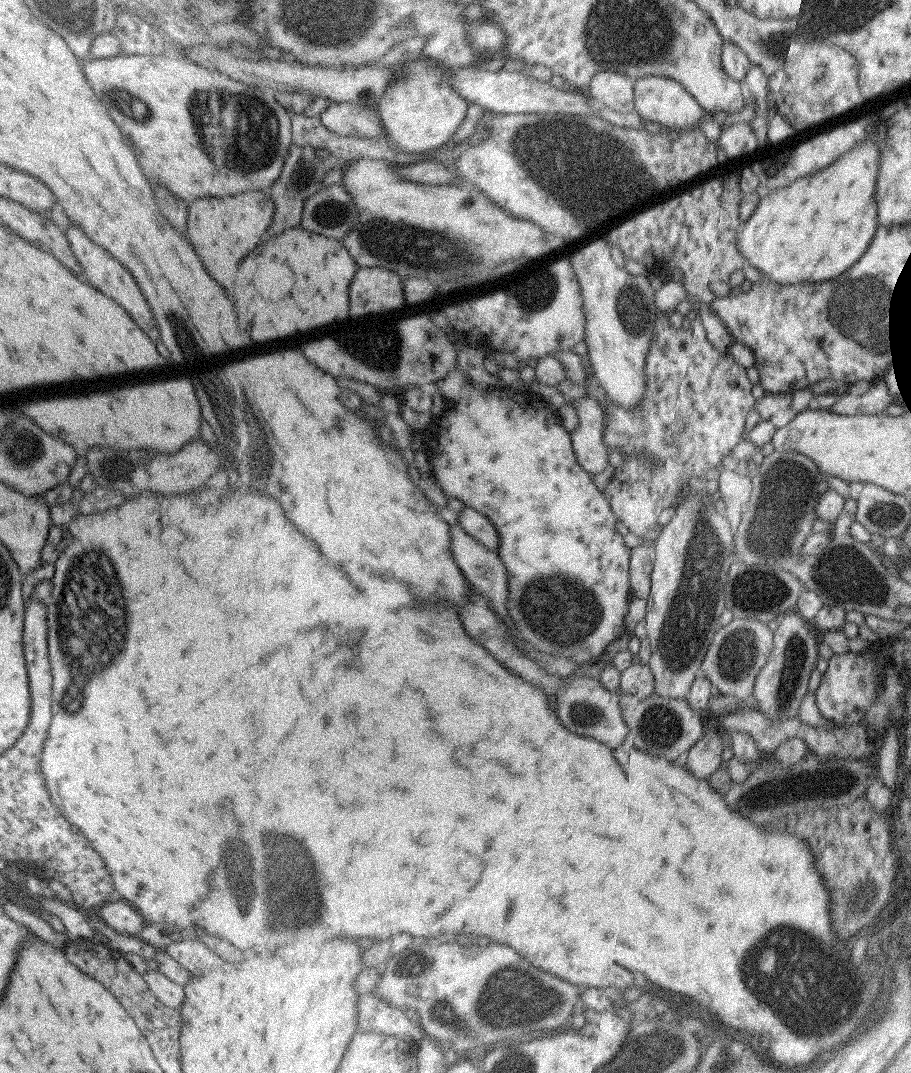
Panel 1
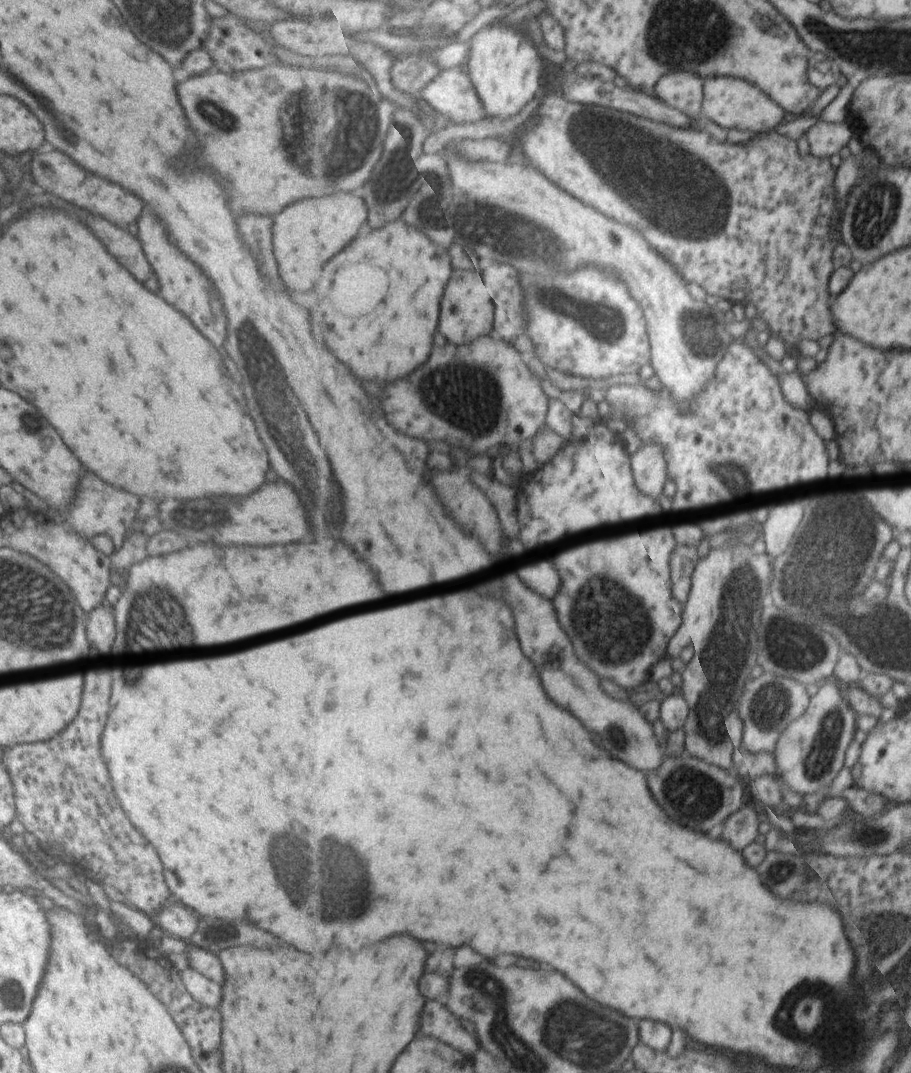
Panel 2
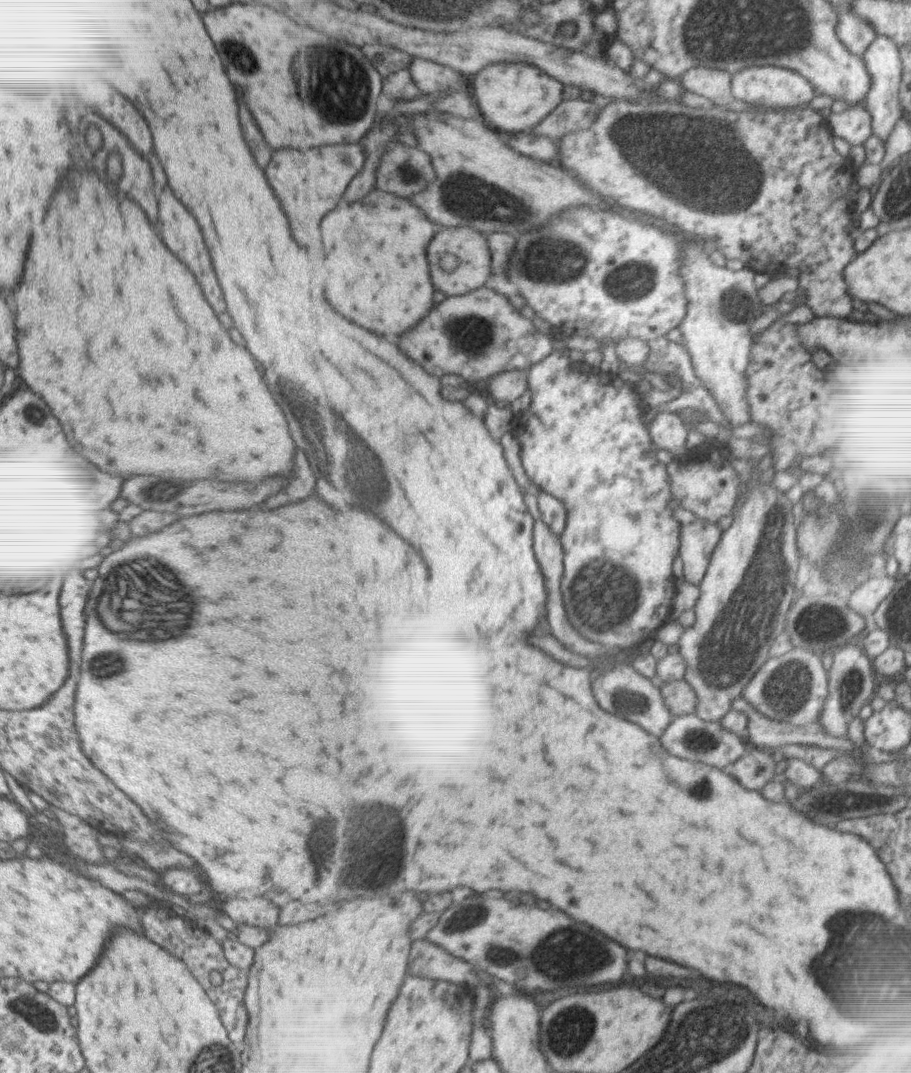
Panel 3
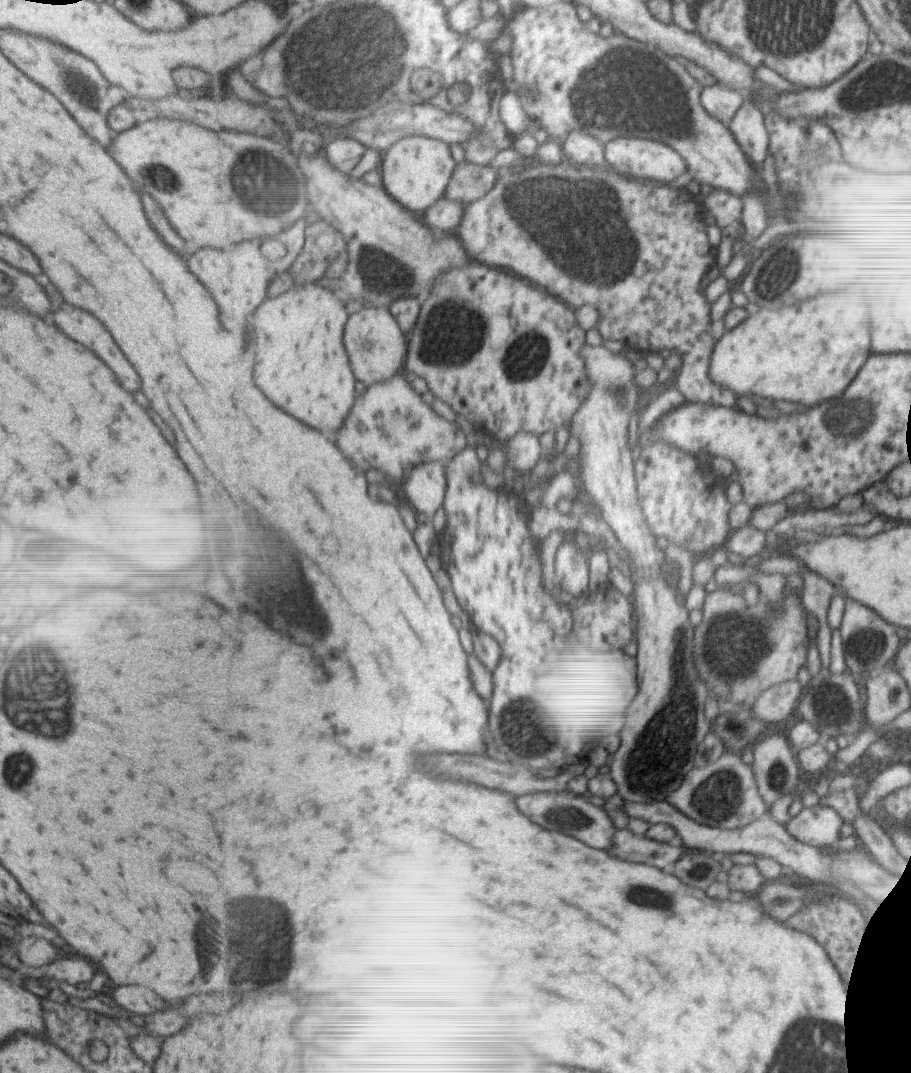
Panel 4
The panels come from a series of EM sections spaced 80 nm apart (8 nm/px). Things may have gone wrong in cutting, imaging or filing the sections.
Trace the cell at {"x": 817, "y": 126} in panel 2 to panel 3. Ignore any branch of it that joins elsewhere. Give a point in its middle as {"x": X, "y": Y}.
{"x": 854, "y": 126}

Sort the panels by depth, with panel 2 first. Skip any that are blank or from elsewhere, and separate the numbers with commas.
2, 1, 3, 4

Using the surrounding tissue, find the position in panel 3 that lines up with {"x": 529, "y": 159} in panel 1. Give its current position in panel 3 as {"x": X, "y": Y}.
{"x": 615, "y": 142}

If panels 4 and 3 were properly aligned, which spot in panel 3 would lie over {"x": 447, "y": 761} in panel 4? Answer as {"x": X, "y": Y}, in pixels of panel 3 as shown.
{"x": 526, "y": 646}

